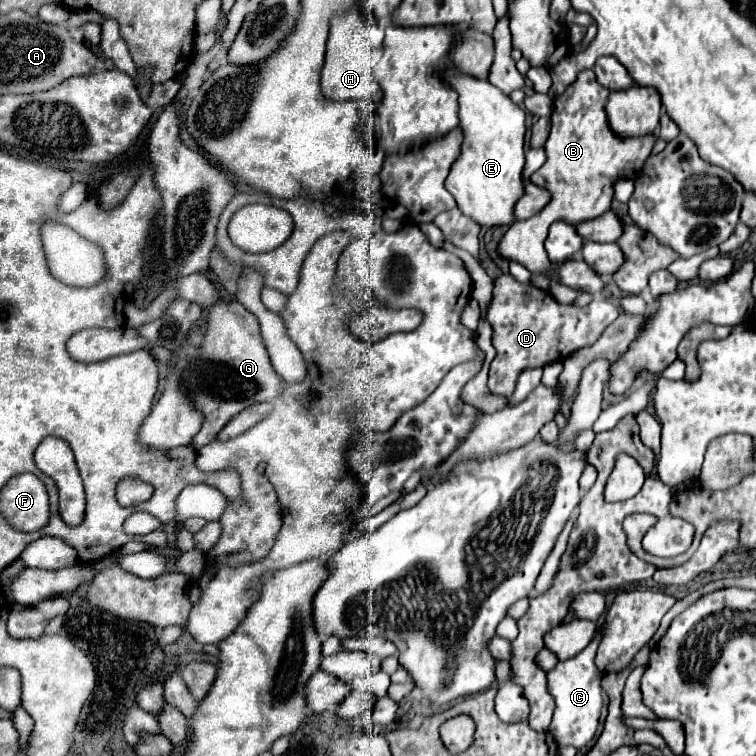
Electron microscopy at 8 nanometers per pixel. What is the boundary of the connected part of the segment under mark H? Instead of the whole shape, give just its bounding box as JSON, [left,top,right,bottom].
[320,4,384,102]

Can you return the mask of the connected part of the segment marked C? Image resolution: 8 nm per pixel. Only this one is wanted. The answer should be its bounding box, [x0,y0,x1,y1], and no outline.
[548,624,604,750]

